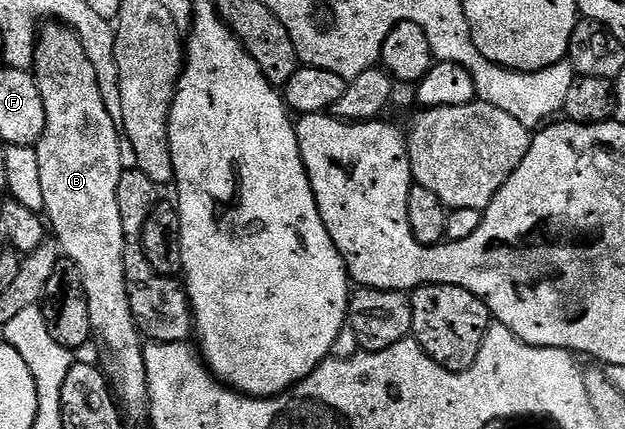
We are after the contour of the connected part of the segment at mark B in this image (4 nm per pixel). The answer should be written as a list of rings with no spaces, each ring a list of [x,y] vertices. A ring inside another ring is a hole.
[[[49,21],[40,28],[31,71],[37,80],[39,91],[43,93],[47,109],[45,133],[35,148],[39,157],[39,177],[43,185],[44,214],[47,216],[52,234],[53,231],[57,234],[55,239],[64,258],[73,262],[70,264],[80,273],[85,283],[91,325],[96,338],[101,338],[101,343],[109,354],[108,370],[111,372],[111,381],[120,404],[126,412],[141,410],[144,412],[149,402],[149,386],[145,368],[143,331],[142,328],[141,331],[137,328],[139,319],[135,314],[135,308],[129,303],[129,286],[125,280],[125,234],[123,221],[119,217],[119,177],[123,170],[121,164],[123,135],[119,130],[118,120],[103,101],[95,65],[91,65],[87,49],[83,49],[79,37],[70,27],[66,27],[64,23]]]

